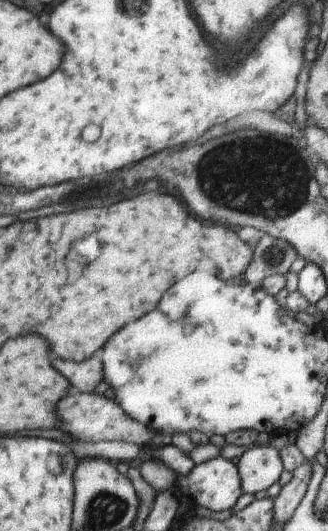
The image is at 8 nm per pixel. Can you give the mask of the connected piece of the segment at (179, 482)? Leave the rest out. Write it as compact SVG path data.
M221 456L196 464L188 476L176 479L175 485L179 494L194 506L212 511L232 509L243 495L237 465Z

